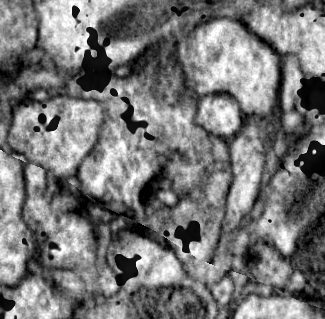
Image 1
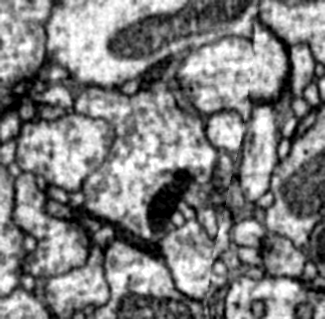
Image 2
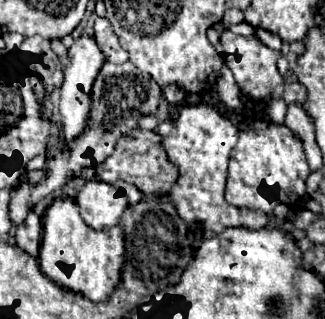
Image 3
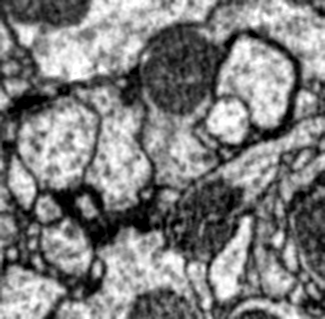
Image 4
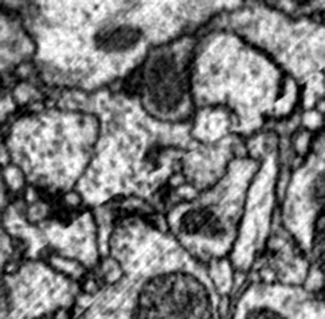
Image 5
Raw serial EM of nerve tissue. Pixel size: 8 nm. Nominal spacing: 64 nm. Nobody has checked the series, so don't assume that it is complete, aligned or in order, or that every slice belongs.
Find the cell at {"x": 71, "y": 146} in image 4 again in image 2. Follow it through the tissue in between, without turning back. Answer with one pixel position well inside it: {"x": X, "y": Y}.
{"x": 66, "y": 152}

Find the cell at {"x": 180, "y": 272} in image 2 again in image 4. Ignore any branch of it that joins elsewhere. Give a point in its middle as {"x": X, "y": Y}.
{"x": 198, "y": 225}

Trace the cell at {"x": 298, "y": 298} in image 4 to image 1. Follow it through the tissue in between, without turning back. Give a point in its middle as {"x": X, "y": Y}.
{"x": 296, "y": 285}

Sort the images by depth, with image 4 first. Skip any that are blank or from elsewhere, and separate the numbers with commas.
4, 3, 5, 1, 2

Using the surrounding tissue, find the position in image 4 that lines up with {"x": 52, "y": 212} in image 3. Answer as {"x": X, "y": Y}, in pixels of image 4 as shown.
{"x": 278, "y": 118}

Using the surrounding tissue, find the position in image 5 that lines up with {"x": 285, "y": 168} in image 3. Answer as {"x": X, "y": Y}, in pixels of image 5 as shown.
{"x": 30, "y": 147}

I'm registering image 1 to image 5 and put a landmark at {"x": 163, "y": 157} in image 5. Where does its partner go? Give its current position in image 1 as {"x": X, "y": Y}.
{"x": 165, "y": 145}

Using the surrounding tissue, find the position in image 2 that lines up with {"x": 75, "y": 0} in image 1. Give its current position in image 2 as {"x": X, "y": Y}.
{"x": 82, "y": 18}

